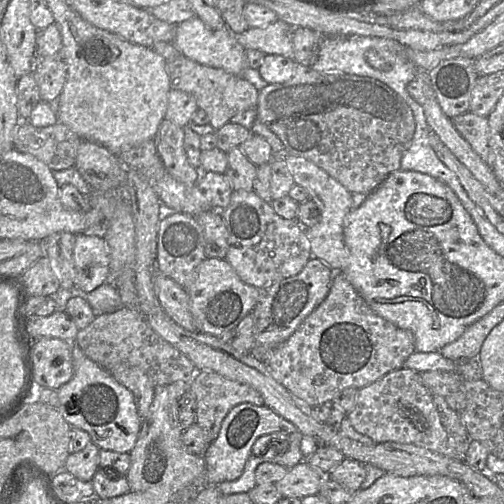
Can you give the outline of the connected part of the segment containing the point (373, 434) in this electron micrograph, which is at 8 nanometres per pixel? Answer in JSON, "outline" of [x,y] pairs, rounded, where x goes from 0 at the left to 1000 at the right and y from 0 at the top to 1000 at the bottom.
{"outline":[[[812,730],[780,734],[710,772],[704,804],[688,819],[688,829],[708,857],[734,867],[746,881],[819,881],[903,913],[923,913],[929,875],[897,865],[885,855],[859,786],[839,764],[833,740]]]}

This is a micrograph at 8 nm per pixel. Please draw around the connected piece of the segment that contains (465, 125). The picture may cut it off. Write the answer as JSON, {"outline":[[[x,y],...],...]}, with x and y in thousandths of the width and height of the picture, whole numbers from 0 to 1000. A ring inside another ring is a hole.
{"outline":[[[925,222],[895,238],[909,264],[933,286],[940,302],[976,335],[968,234]]]}

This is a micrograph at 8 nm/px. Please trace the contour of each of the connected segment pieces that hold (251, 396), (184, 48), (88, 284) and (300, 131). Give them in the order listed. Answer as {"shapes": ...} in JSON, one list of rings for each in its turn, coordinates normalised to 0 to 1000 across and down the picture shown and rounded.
{"shapes":[[[[391,736],[375,760],[375,776],[389,796],[389,837],[419,879],[431,869],[440,837],[460,810],[480,800],[498,800],[508,806],[526,804],[516,780],[494,764],[419,736]]],[[[389,30],[349,50],[349,67],[341,87],[373,117],[395,127],[440,137],[460,149],[476,151],[492,135],[488,99],[474,85],[470,69],[452,54],[421,60]]],[[[151,464],[145,516],[149,571],[177,581],[216,558],[218,508],[204,470]]],[[[591,123],[573,161],[534,167],[514,183],[508,238],[552,270],[573,306],[621,321],[696,385],[738,383],[772,345],[794,335],[798,310],[815,286],[825,250],[813,212],[762,165],[732,153],[629,143]]]]}

